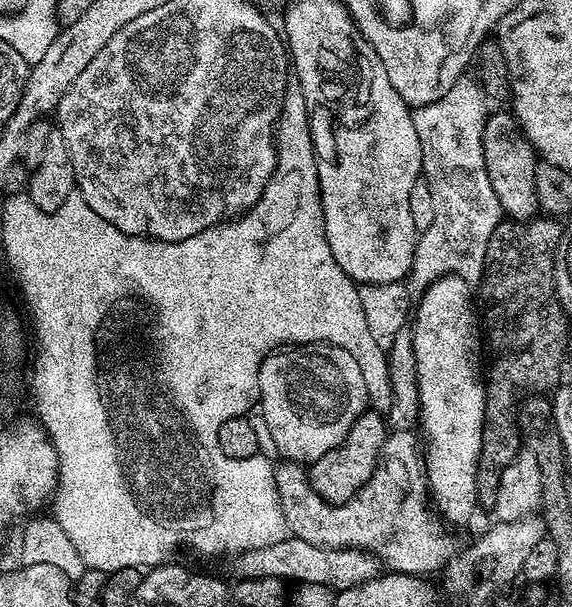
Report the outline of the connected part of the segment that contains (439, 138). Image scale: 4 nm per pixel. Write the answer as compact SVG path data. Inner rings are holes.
M471 74L462 75L451 86L447 97L441 97L435 104L418 107L413 113L415 132L418 133L421 152L422 177L428 182L430 191L441 186L441 178L445 174L453 174L453 170L481 170L485 182L487 175L486 158L483 156L482 130L489 115L489 99L480 81ZM441 174L441 178L437 178Z

